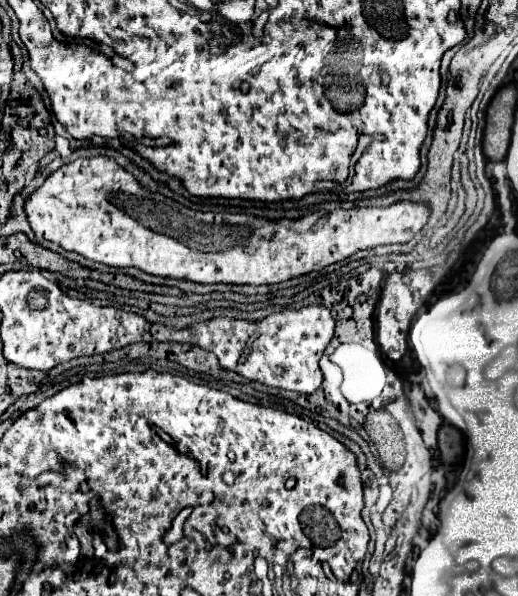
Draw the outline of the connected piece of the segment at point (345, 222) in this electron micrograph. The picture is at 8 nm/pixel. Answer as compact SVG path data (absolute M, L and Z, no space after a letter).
M78 158L46 178L46 182L24 204L28 222L36 238L50 240L64 250L78 252L90 260L114 266L114 268L138 268L142 272L180 278L196 284L274 284L284 282L308 272L322 270L330 264L342 262L358 250L374 248L380 244L400 244L414 238L414 234L428 222L428 206L424 202L396 202L388 208L352 208L334 210L330 214L306 214L300 220L270 222L250 214L226 214L226 212L196 212L186 210L174 200L144 190L138 180L120 168L112 158Z

